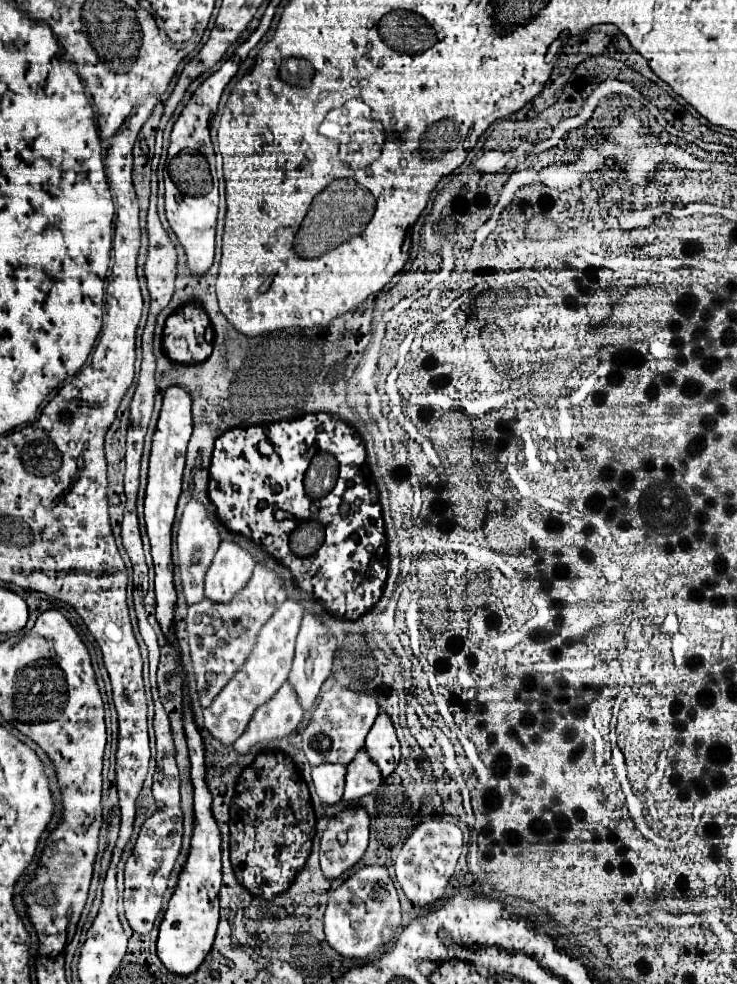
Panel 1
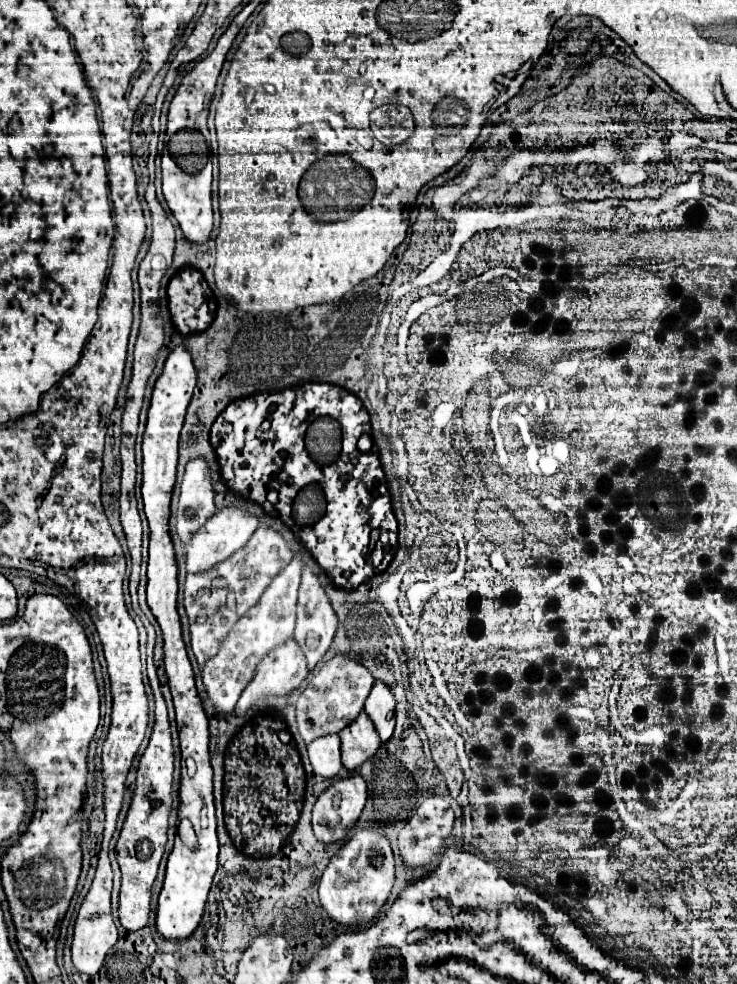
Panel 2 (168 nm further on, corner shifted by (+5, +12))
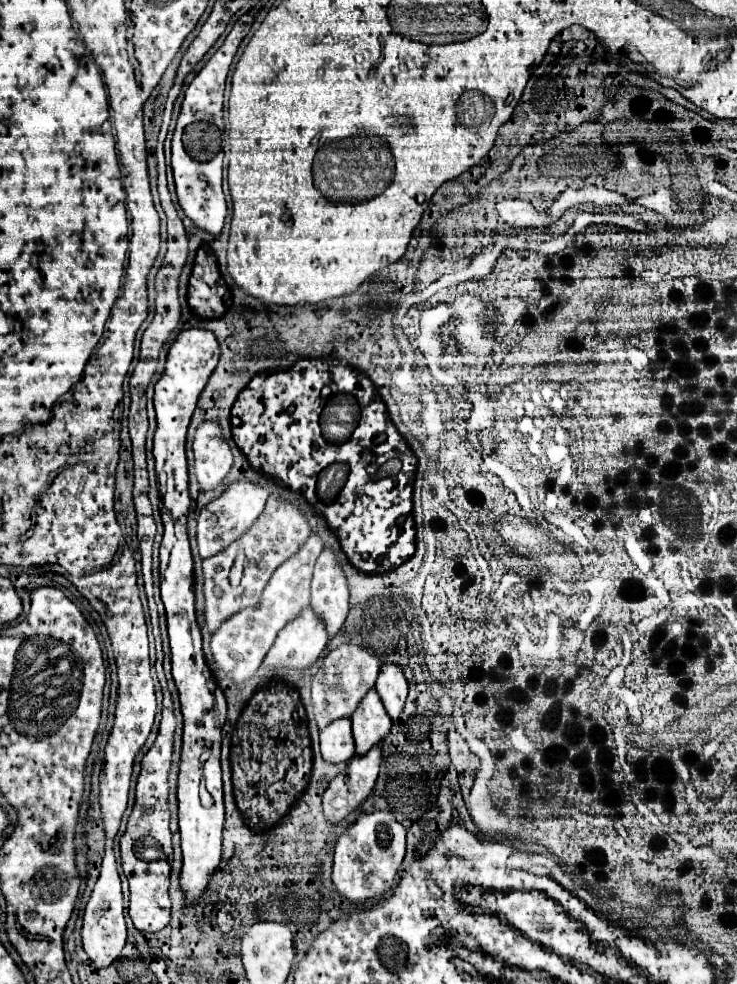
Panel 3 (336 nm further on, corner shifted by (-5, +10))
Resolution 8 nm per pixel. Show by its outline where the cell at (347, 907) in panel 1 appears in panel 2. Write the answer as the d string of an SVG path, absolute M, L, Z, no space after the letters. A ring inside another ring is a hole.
M356 831L334 855L320 879L320 903L330 919L346 927L362 927L376 919L394 885L394 857L384 835Z

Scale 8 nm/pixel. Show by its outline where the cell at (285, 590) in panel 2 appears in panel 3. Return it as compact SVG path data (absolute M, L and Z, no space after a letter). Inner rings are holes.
M310 535L308 541L300 547L296 555L286 559L270 577L268 585L262 591L260 603L256 607L246 607L244 611L238 611L232 615L232 619L226 619L216 633L212 635L212 653L216 667L228 673L228 677L236 683L242 685L246 679L250 679L260 663L264 661L264 655L274 643L274 637L278 635L280 627L284 627L290 619L296 617L296 613L306 605L306 599L310 599L310 579L312 579L312 567L322 553L324 543L320 541L318 535Z

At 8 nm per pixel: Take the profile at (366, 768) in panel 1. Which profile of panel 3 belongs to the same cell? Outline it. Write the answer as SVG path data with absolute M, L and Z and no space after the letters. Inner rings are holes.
M368 691L368 695L360 701L360 707L352 713L352 731L356 741L356 753L364 755L368 753L376 743L380 743L392 727L392 719L384 711L384 705L380 703L380 697L374 691Z

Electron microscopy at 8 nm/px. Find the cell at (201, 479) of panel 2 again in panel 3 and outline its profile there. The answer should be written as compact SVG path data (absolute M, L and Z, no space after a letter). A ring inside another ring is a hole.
M200 423L194 435L194 457L194 469L202 489L214 491L232 467L232 451L218 423Z

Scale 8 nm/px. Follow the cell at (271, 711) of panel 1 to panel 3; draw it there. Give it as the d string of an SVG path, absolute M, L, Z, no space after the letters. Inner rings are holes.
M308 605L296 619L292 619L292 623L288 623L288 627L280 631L264 659L264 665L306 669L316 663L326 643L328 631L324 631L324 623L320 623L320 617L314 615Z

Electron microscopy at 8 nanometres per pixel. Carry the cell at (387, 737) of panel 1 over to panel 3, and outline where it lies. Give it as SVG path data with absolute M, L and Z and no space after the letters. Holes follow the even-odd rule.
M384 663L380 667L380 675L378 675L374 687L376 687L388 715L392 717L392 721L398 721L398 717L404 709L406 693L408 693L408 683L406 683L406 677L404 677L404 671L400 669L400 665Z

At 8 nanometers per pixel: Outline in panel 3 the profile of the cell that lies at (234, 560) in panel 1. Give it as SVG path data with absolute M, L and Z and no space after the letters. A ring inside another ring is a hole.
M234 481L230 483L220 497L216 497L214 501L210 501L198 517L198 549L200 549L200 557L212 557L216 553L220 553L222 549L226 549L232 541L236 541L238 537L244 535L244 531L248 531L248 527L258 519L258 515L262 513L266 499L268 499L270 491L264 485L252 483L252 481Z

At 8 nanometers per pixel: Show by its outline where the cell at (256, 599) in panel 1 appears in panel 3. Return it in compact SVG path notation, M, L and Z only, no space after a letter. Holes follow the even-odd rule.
M270 495L264 511L256 519L256 523L244 533L244 537L236 539L236 543L228 545L224 551L220 551L220 555L212 555L212 559L204 559L202 567L204 567L206 623L210 633L214 633L222 625L222 621L226 621L230 615L238 613L248 605L256 605L272 571L276 571L280 563L284 563L290 555L294 555L300 549L300 545L304 545L304 541L310 537L310 533L312 533L310 523L298 505L294 505L288 499L280 499L278 495ZM240 551L244 555L244 563L242 563L244 571L240 583L234 587L230 583L230 569Z

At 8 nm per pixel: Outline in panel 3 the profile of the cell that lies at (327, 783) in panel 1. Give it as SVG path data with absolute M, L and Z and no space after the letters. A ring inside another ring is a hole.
M350 717L336 719L320 731L320 751L330 763L348 763L354 755Z

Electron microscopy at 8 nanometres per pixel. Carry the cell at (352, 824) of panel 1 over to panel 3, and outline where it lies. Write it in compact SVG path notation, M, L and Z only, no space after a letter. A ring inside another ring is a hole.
M372 747L368 755L354 755L346 769L338 773L324 791L324 815L332 823L340 823L352 813L372 791L382 761L382 747Z

